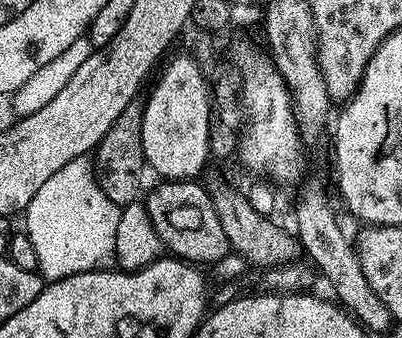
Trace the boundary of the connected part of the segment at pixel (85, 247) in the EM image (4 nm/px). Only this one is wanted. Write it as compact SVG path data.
M87 156L73 158L37 194L25 209L27 237L37 252L37 269L44 281L64 280L73 274L94 272L108 267L115 260L117 218L120 205L114 204L95 179L92 161Z

